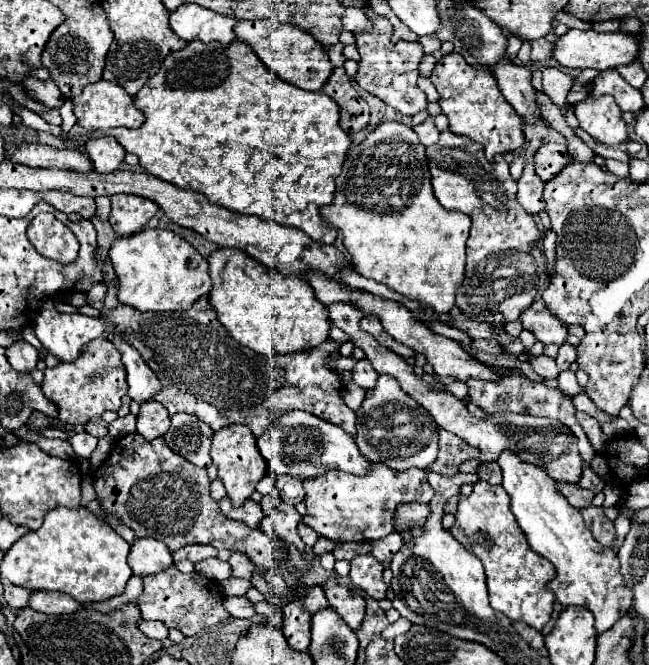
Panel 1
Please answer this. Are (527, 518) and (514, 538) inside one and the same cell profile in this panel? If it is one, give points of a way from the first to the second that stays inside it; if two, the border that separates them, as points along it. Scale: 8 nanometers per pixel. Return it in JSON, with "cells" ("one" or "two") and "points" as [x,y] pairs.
{"cells":"two","points":[[503,487],[510,495],[512,514],[516,517],[522,532],[524,532],[528,546],[536,554],[548,560]]}

